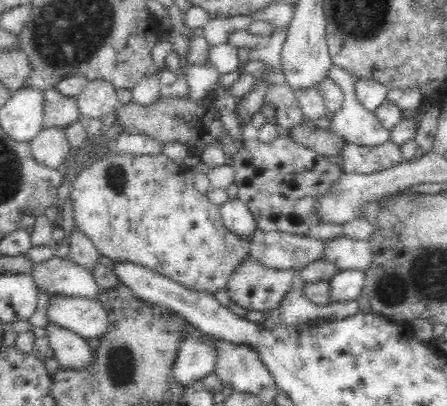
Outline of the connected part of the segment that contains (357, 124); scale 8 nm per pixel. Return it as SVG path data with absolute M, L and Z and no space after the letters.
M333 66L329 70L328 80L335 82L342 90L344 101L341 110L338 110L330 121L328 129L335 136L343 136L347 143L360 145L361 147L375 147L390 141L390 132L384 128L379 119L374 115L374 111L367 110L355 96L354 85L356 78L343 71L339 66Z

